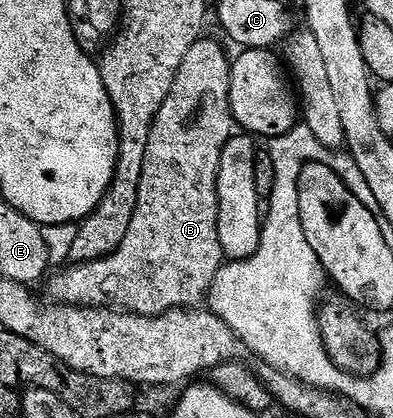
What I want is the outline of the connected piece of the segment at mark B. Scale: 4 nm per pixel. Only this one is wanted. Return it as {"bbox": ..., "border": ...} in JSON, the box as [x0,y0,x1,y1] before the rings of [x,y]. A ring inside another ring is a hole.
{"bbox":[47,38,237,316],"border":[[[204,38],[191,47],[189,50],[189,54],[185,58],[185,62],[181,66],[181,70],[177,74],[177,78],[175,79],[175,85],[173,86],[173,90],[169,94],[169,98],[165,102],[165,106],[161,106],[161,110],[157,118],[155,119],[155,125],[153,126],[153,130],[149,134],[149,146],[147,147],[147,153],[145,154],[145,158],[143,159],[143,177],[141,178],[141,182],[139,183],[139,197],[137,198],[137,202],[135,203],[135,213],[133,214],[133,222],[129,226],[129,234],[125,234],[125,242],[121,242],[121,246],[118,250],[112,254],[111,256],[104,256],[101,260],[92,260],[86,264],[78,264],[76,266],[68,267],[66,270],[68,272],[63,272],[60,276],[52,275],[50,277],[51,285],[48,286],[47,292],[52,301],[56,304],[66,304],[66,305],[74,305],[80,308],[106,308],[110,310],[114,310],[117,312],[132,312],[133,314],[137,314],[138,316],[163,316],[167,312],[177,312],[180,310],[195,310],[200,307],[199,304],[208,299],[209,293],[211,291],[211,284],[217,278],[217,274],[219,273],[219,269],[223,267],[225,263],[225,257],[223,254],[223,247],[221,246],[221,242],[219,241],[219,167],[222,164],[223,158],[223,151],[225,150],[228,142],[231,140],[233,133],[236,131],[237,125],[235,122],[235,117],[231,114],[231,65],[232,61],[229,59],[227,60],[227,52],[225,49],[222,48],[221,45],[218,44],[215,40],[210,40],[210,38]]]}

